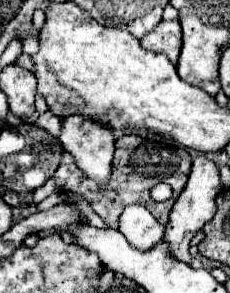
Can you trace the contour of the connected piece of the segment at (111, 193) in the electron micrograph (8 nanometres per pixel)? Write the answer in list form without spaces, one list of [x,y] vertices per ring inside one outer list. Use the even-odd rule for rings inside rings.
[[[125,135],[125,137],[121,137],[117,141],[117,151],[115,151],[115,159],[113,159],[113,171],[111,171],[111,179],[109,179],[107,189],[101,191],[94,180],[87,178],[79,167],[75,165],[75,161],[73,161],[73,157],[69,153],[63,153],[61,165],[55,171],[53,179],[55,179],[55,185],[57,185],[59,193],[71,191],[71,193],[83,197],[85,201],[89,201],[91,209],[105,221],[107,227],[117,229],[117,219],[119,219],[121,211],[131,203],[145,205],[161,225],[167,225],[169,211],[171,211],[175,199],[179,197],[179,193],[183,191],[183,187],[187,183],[187,177],[189,177],[189,171],[191,171],[189,155],[171,155],[171,145],[167,145],[167,143],[149,141],[149,139],[143,139],[139,135]],[[159,181],[171,185],[171,189],[173,189],[173,195],[165,203],[155,203],[149,197],[149,191]]]

